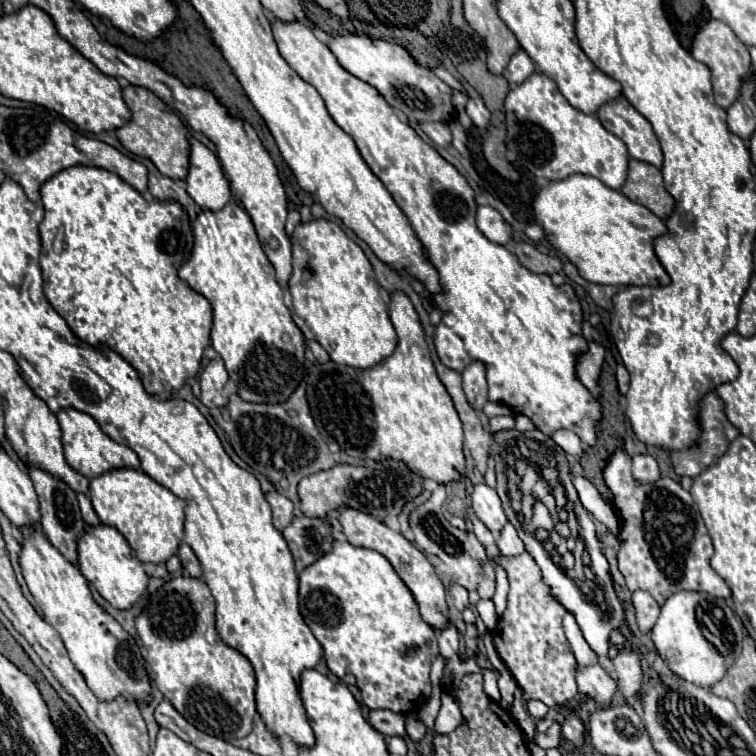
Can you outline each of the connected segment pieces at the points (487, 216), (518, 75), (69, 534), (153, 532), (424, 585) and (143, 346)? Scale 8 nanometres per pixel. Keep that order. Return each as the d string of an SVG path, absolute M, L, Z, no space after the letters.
M484 205L484 207L478 207L476 209L476 225L478 229L494 243L500 243L500 245L506 245L510 239L512 239L512 229L510 225L502 219L502 215L490 207L490 205Z
M518 49L518 51L512 55L510 63L504 67L502 75L508 79L510 85L516 85L516 83L522 83L528 75L532 75L532 71L536 71L532 59L526 55L524 49Z
M28 465L28 475L36 487L38 499L40 499L40 513L42 513L42 531L46 533L48 541L70 561L76 563L76 539L84 533L84 521L78 509L78 501L76 501L76 493L58 477L54 477L52 473L36 467L36 465Z
M128 467L106 471L90 479L88 497L100 521L116 527L142 563L164 563L178 551L184 525L184 501L150 479L144 471Z
M346 505L340 507L338 513L340 513L338 521L342 525L342 533L346 535L346 539L352 545L368 547L368 549L374 549L374 551L382 553L390 561L390 565L394 567L398 577L404 581L404 585L410 589L410 593L414 595L414 599L416 599L416 603L420 607L420 615L424 617L424 621L430 623L436 629L442 629L446 625L446 621L448 621L446 591L444 591L442 581L436 575L436 569L430 565L430 561L424 557L424 553L418 547L414 547L404 535L392 531L390 527L386 527L382 521L374 519L372 515L366 515L366 513L356 511L352 507L346 507Z
M76 165L76 167L68 167L68 169L60 171L58 175L54 175L52 179L48 179L42 185L40 193L42 193L42 203L44 203L44 221L40 223L40 239L42 239L40 267L42 267L42 277L44 277L44 293L50 301L50 305L66 319L66 323L74 331L74 335L78 339L82 339L84 343L90 343L94 347L108 347L108 349L116 351L118 355L122 355L138 371L144 389L154 397L164 395L168 389L176 391L186 383L188 377L196 377L196 373L200 369L202 353L210 345L212 307L204 295L190 289L188 283L184 283L178 277L178 267L182 267L182 253L184 253L184 261L186 261L190 257L192 241L194 241L186 211L178 203L160 203L160 201L148 203L134 187L124 183L116 173L98 169L98 167L84 167L84 165Z

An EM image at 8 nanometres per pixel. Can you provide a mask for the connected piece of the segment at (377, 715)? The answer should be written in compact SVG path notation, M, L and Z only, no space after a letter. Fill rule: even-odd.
M370 711L370 725L386 737L406 737L404 717L392 711Z

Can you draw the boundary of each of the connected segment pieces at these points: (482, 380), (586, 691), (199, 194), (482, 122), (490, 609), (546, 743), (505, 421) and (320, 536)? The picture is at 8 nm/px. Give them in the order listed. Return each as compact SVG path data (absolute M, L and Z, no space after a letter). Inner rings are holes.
M472 363L464 369L462 387L464 387L468 403L476 411L482 411L484 403L488 401L488 387L486 387L486 377L484 377L484 365L482 363Z
M594 663L588 667L578 667L576 683L578 683L580 695L596 699L604 705L608 705L616 693L616 681L610 677L610 673L600 663Z
M188 137L188 143L190 167L186 175L186 191L200 207L218 211L232 197L228 181L222 175L216 155L206 145L202 145L194 137Z
M470 97L468 103L466 103L466 113L468 117L472 119L472 123L478 127L478 129L486 129L488 121L490 121L490 111L484 107L482 99L480 97Z
M480 599L480 603L476 605L482 621L486 623L488 629L494 629L496 627L496 613L494 613L494 603L490 599Z
M554 723L546 733L540 733L536 735L534 739L542 749L552 749L552 747L558 747L560 743L560 723Z
M506 415L506 417L492 417L490 419L490 433L496 435L500 431L508 431L514 427L514 417Z
M298 513L282 535L294 555L296 573L302 573L308 565L330 553L334 543L332 527L326 521L306 517L304 513Z

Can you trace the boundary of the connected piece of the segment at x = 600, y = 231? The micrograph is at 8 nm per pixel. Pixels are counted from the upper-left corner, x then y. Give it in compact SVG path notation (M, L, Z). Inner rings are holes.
M574 173L562 181L550 181L550 185L542 187L536 193L536 197L532 201L532 209L534 209L536 221L542 225L544 233L546 233L548 243L556 251L560 251L564 257L568 257L568 261L572 261L578 267L580 275L584 279L588 279L590 283L652 285L652 287L670 283L670 277L666 275L664 267L656 259L654 247L652 247L652 241L666 231L664 221L658 219L656 215L652 215L652 211L648 211L646 207L630 201L620 191L606 187L600 179L582 175L582 173Z

